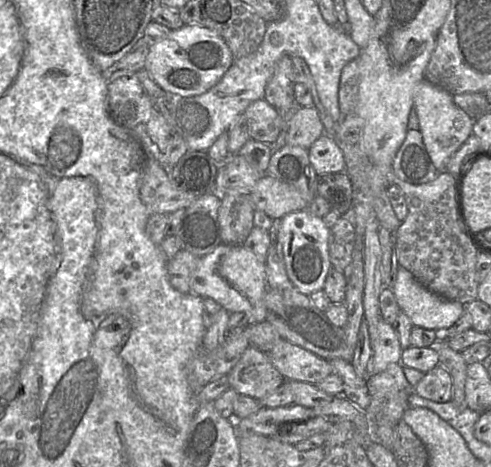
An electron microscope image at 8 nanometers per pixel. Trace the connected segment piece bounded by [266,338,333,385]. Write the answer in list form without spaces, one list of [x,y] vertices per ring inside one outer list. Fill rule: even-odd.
[[[283,338],[266,353],[273,366],[286,380],[315,385],[333,374],[329,361]]]

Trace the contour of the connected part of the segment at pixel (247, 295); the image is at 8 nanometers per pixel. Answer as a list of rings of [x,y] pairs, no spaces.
[[[220,244],[212,253],[201,257],[190,278],[191,293],[215,300],[230,314],[246,313],[251,323],[266,320],[264,295],[267,288],[266,264],[244,245]]]

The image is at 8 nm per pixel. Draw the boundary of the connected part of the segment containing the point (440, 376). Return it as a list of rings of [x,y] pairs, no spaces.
[[[437,366],[424,374],[414,390],[428,400],[447,403],[452,400],[452,379],[444,367]]]

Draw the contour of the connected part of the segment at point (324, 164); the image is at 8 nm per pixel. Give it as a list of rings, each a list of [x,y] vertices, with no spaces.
[[[326,133],[314,141],[308,152],[309,161],[317,175],[345,172],[343,152],[335,140]]]

